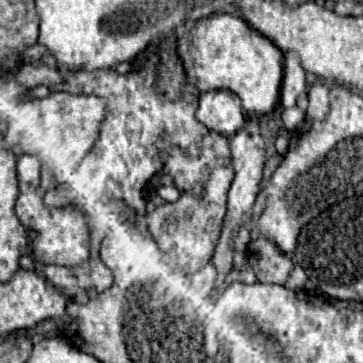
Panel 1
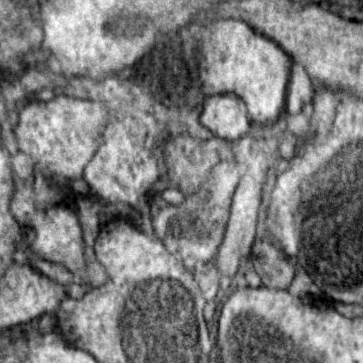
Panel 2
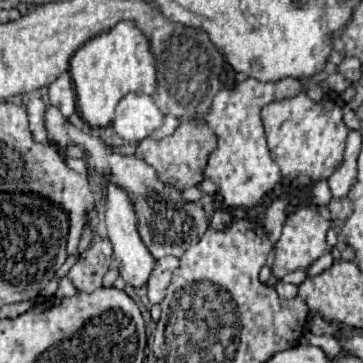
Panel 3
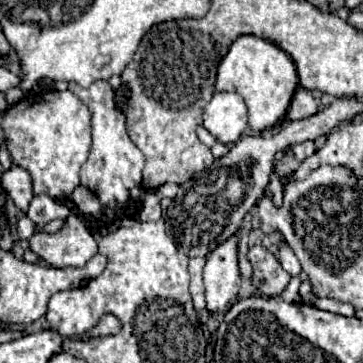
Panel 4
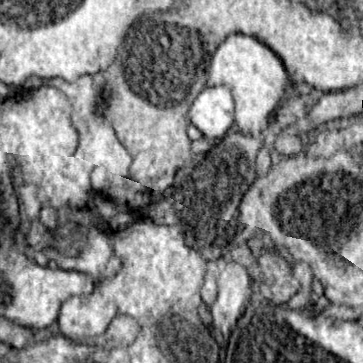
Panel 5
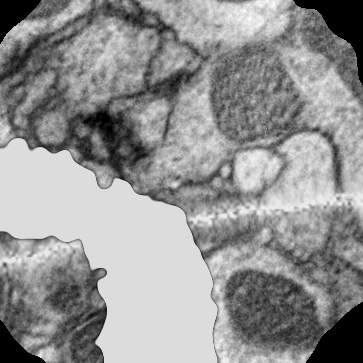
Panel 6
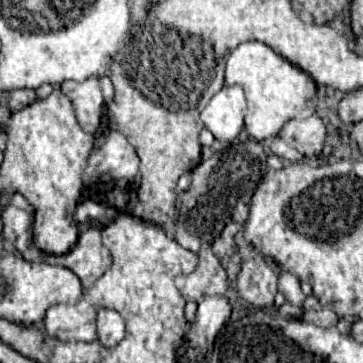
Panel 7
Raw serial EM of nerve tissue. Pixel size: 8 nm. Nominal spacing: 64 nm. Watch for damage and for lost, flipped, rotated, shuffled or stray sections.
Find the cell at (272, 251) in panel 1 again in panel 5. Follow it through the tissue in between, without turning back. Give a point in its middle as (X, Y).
(277, 283)

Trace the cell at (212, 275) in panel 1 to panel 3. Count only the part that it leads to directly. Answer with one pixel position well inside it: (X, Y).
(163, 268)

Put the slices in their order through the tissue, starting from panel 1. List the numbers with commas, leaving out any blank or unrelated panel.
1, 2, 3, 4, 5, 6, 7

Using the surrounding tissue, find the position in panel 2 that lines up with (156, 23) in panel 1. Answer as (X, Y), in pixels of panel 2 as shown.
(161, 27)

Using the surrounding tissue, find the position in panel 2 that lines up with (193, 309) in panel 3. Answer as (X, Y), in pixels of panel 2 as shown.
(169, 309)

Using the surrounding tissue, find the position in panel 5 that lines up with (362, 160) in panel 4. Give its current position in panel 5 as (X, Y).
(349, 156)

